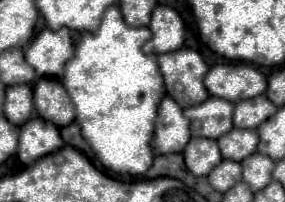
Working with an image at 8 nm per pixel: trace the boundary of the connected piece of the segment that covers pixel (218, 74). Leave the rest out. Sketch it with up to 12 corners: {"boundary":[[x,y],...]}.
{"boundary":[[218,64],[204,86],[210,96],[240,102],[266,92],[250,64]]}

